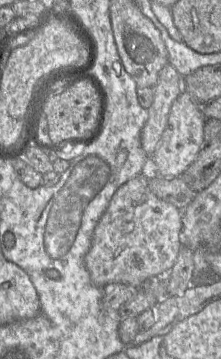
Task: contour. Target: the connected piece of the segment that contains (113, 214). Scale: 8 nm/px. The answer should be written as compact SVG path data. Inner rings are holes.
M153 171L141 173L124 183L112 196L107 209L98 221L84 262L92 283L104 288L109 283L141 286L149 278L163 278L172 269L183 245L183 213L180 209L159 199L149 188Z

